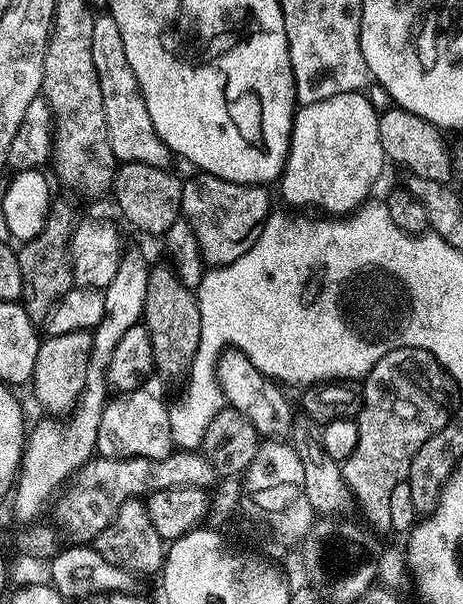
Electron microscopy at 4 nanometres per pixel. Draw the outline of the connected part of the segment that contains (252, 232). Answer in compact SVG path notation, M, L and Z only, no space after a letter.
M196 172L193 175L192 179L184 182L182 188L182 218L190 224L190 228L194 228L194 236L198 236L198 244L205 263L215 268L238 260L238 256L246 256L246 252L254 248L254 240L262 236L264 223L268 221L268 215L274 210L272 198L267 194L267 189L264 186L247 186L230 180L222 180L218 176L203 172Z

